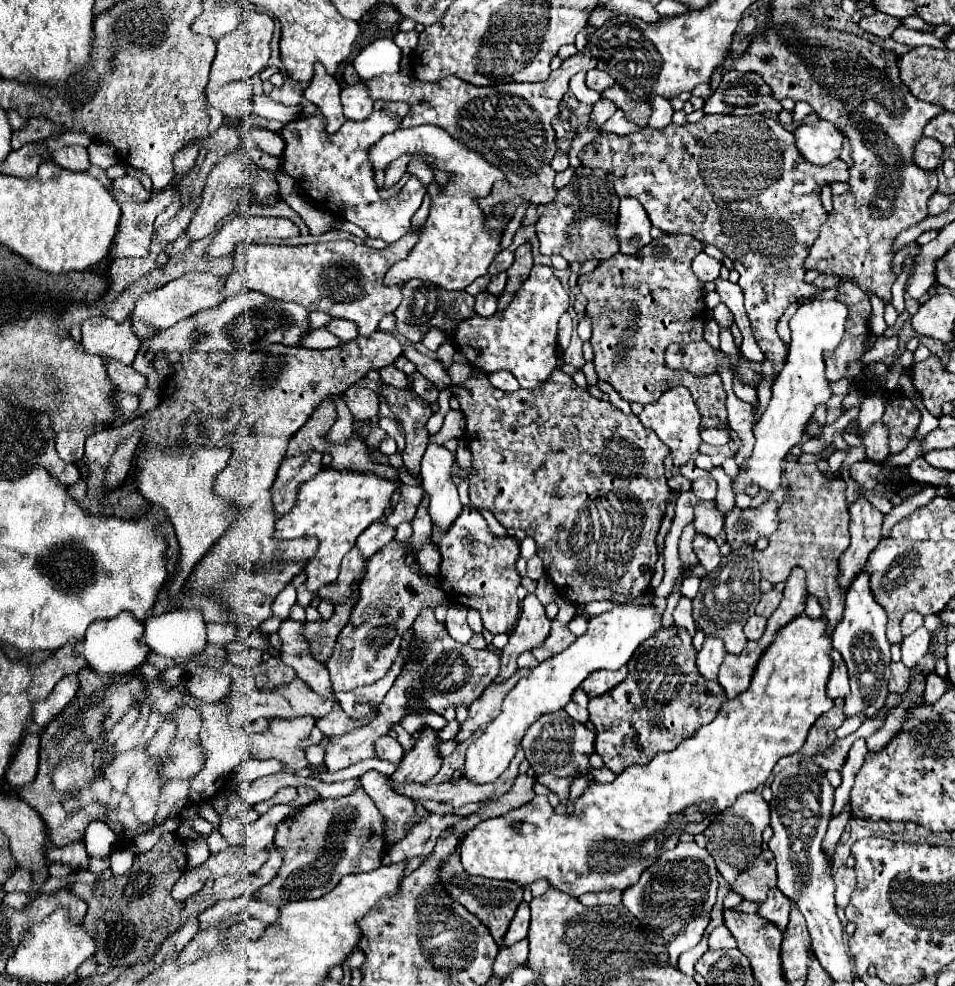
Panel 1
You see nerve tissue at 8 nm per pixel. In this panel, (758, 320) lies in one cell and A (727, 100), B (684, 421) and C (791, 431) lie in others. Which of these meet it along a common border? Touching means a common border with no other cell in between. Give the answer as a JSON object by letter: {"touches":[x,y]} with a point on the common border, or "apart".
{"A":{"touches":[734,114]},"B":"apart","C":{"touches":[785,359]}}

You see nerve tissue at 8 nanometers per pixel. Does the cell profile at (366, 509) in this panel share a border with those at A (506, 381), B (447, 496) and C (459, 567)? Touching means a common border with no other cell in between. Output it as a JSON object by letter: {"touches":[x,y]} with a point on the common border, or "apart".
{"A":"apart","B":"apart","C":"apart"}

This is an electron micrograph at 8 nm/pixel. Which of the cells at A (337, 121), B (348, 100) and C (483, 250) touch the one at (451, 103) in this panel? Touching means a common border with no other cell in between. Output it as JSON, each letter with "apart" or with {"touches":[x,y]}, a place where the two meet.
{"A":"apart","B":{"touches":[367,91]},"C":{"touches":[470,149]}}

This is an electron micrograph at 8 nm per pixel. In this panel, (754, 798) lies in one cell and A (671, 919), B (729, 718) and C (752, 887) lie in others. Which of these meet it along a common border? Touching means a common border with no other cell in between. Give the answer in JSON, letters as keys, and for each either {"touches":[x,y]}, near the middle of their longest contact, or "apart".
{"A":{"touches":[713,859]},"B":{"touches":[729,806]},"C":{"touches":[746,868]}}

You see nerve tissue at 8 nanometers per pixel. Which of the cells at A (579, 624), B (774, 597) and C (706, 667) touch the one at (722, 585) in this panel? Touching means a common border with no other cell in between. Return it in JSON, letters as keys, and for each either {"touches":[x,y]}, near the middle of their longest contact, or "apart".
{"A":"apart","B":{"touches":[757,603]},"C":{"touches":[720,639]}}

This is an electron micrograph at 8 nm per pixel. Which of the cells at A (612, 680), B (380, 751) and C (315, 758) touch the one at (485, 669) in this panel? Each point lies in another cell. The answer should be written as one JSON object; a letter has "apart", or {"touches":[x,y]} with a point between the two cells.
{"A":"apart","B":{"touches":[375,741]},"C":{"touches":[324,752]}}

